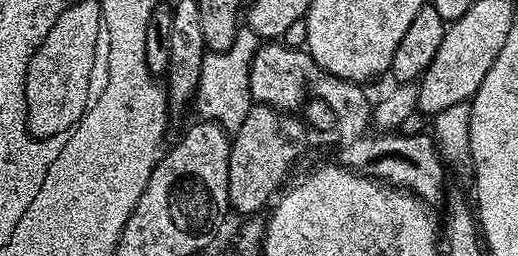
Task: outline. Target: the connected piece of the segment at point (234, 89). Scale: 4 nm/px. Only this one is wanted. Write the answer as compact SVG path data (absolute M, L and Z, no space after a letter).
M241 26L237 30L237 38L233 38L233 46L224 52L207 52L203 57L201 78L195 87L193 108L200 112L203 120L211 120L223 127L223 131L234 134L245 122L245 114L249 114L252 106L249 90L249 70L253 58L257 54L261 38L252 28Z

